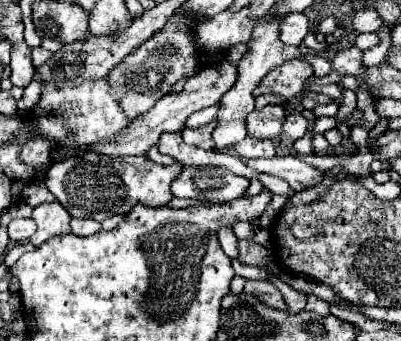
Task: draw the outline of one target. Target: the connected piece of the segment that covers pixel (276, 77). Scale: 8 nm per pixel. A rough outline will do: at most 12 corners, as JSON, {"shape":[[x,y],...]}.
{"shape":[[286,61],[261,80],[253,95],[274,91],[288,101],[314,75],[308,61]]}

